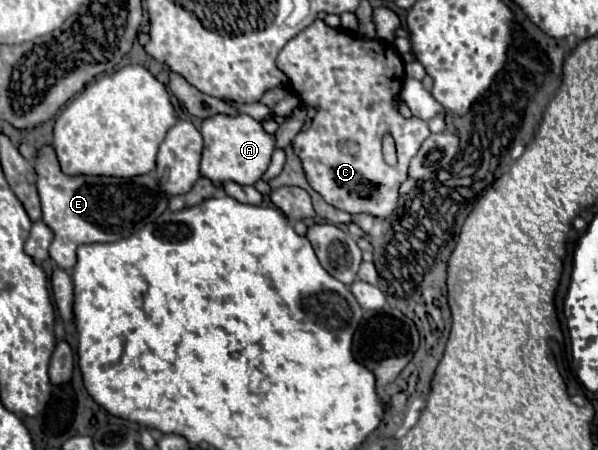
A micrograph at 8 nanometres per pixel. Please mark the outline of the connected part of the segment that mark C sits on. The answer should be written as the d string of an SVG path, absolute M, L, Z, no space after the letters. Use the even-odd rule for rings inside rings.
M317 19L281 49L277 67L287 75L289 87L301 99L301 105L307 109L315 107L315 117L311 119L309 129L305 133L297 133L293 139L295 155L303 165L309 185L337 209L351 215L365 213L381 221L387 219L399 203L399 187L407 179L409 161L417 155L425 137L429 137L429 127L423 119L405 119L395 105L405 79L405 63L401 55L393 49L393 45L381 39L365 39L345 29L327 27L321 19ZM387 133L391 133L397 143L399 163L395 167L385 165L381 153L383 135Z

